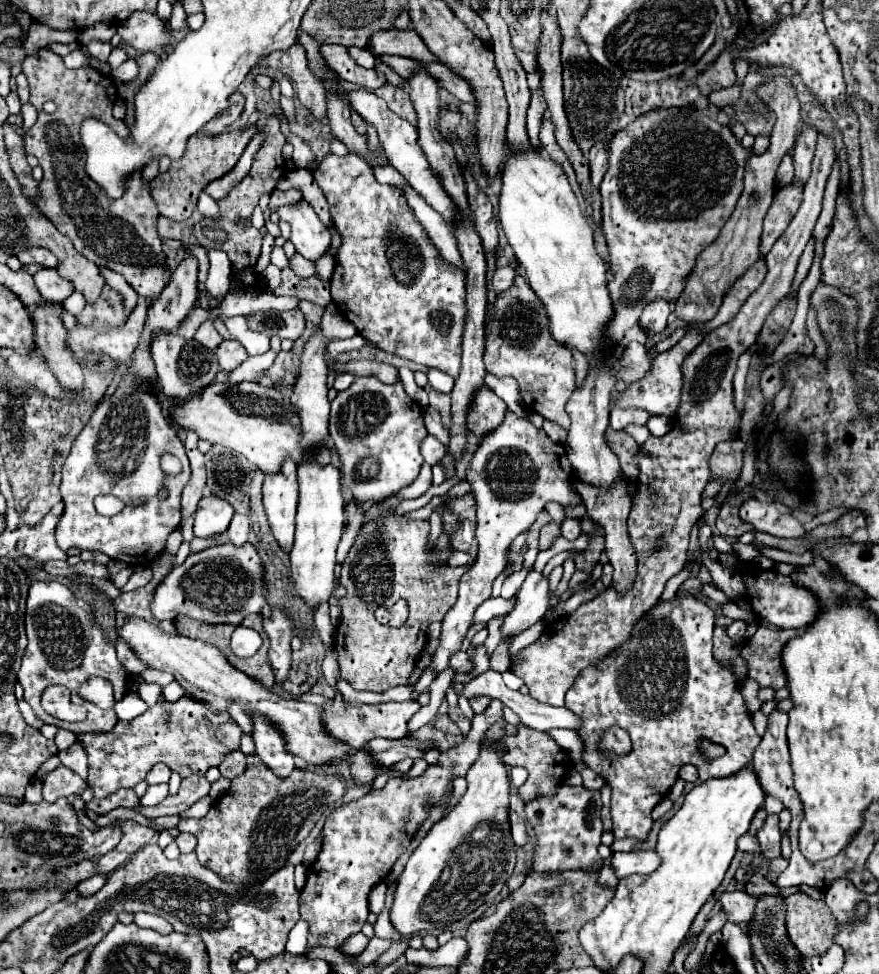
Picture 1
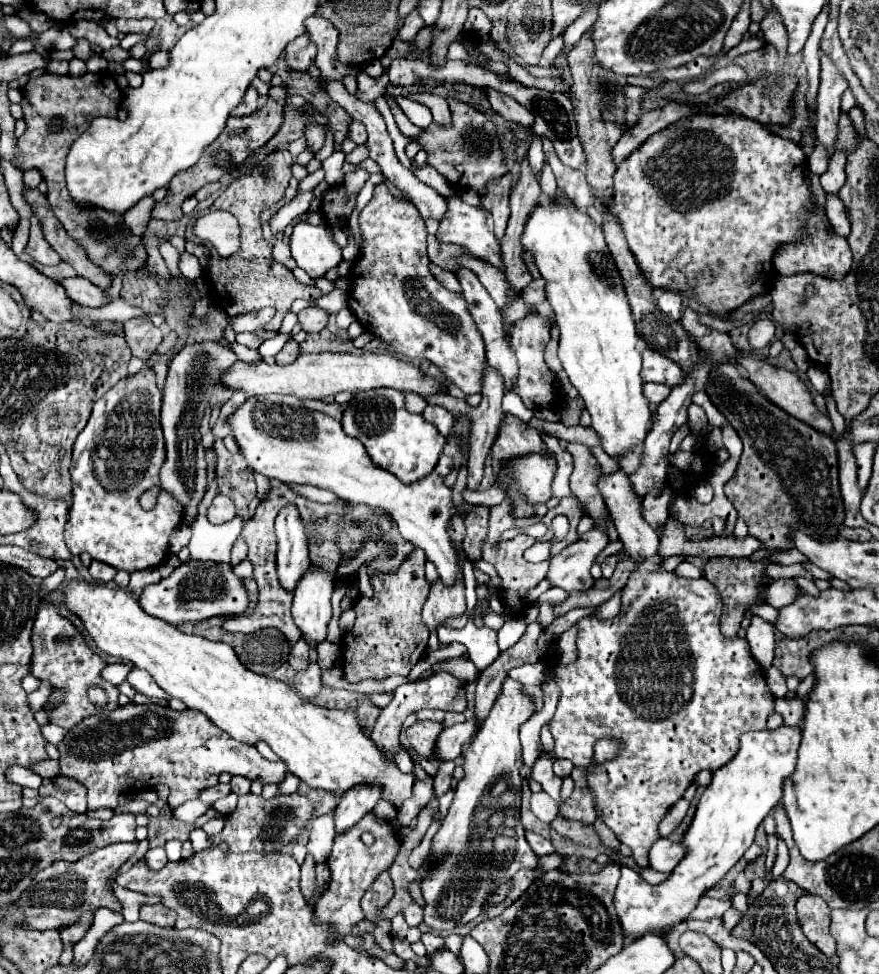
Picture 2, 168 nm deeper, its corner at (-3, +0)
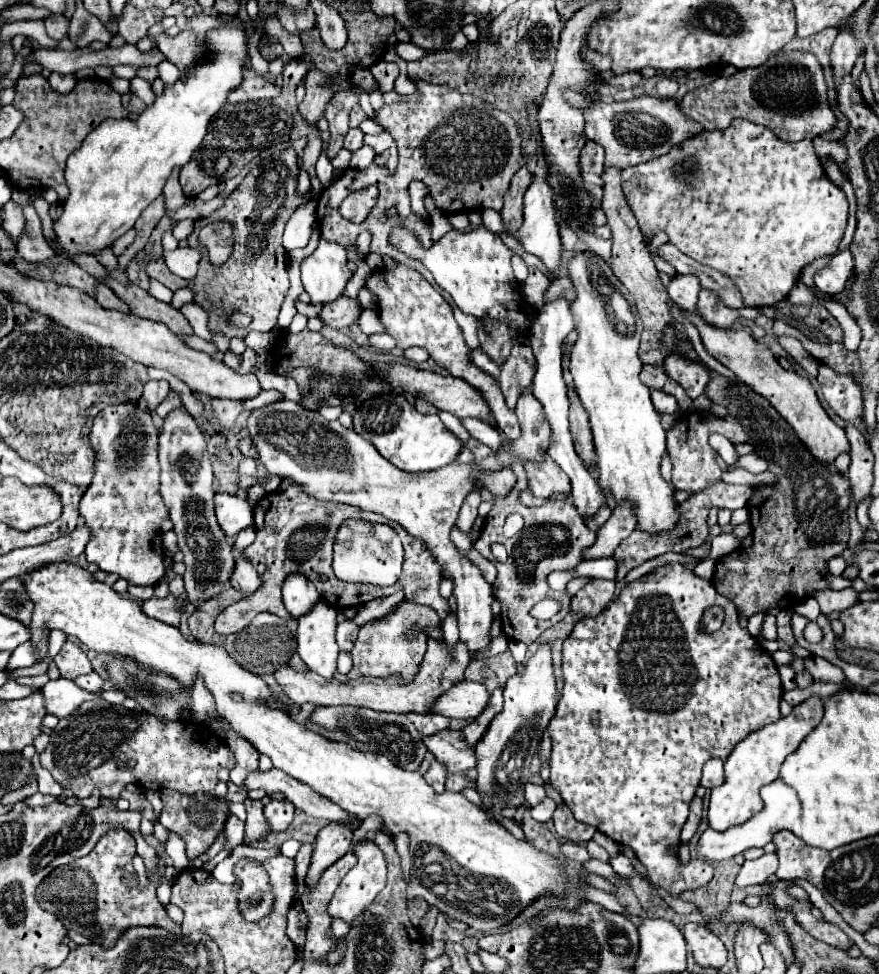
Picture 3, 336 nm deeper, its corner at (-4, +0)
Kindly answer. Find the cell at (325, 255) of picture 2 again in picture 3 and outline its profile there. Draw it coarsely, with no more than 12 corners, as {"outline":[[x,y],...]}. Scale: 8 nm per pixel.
{"outline":[[320,239],[302,259],[312,305],[340,297],[352,277],[346,249]]}

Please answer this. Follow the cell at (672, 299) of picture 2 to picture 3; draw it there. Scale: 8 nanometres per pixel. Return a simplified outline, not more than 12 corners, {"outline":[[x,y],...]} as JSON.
{"outline":[[676,275],[670,299],[686,313],[696,309],[700,283],[694,275]]}

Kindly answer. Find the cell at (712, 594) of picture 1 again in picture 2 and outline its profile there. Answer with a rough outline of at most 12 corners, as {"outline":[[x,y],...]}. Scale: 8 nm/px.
{"outline":[[767,603],[749,607],[745,617],[760,616],[775,625],[778,610]]}

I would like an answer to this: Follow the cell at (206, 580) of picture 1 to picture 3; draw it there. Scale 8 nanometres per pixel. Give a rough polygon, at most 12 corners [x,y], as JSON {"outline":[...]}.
{"outline":[[168,593],[162,599],[142,603],[148,617],[180,625],[182,613],[190,607],[186,595],[174,597]]}

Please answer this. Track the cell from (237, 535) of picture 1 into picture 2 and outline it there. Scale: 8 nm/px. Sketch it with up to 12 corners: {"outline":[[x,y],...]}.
{"outline":[[247,543],[233,545],[229,565],[235,567],[247,559]]}

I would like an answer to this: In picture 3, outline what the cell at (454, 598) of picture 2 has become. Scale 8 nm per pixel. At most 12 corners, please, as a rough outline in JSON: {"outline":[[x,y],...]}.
{"outline":[[428,639],[412,681],[326,681],[280,667],[294,703],[430,713],[470,663],[466,643]]}

